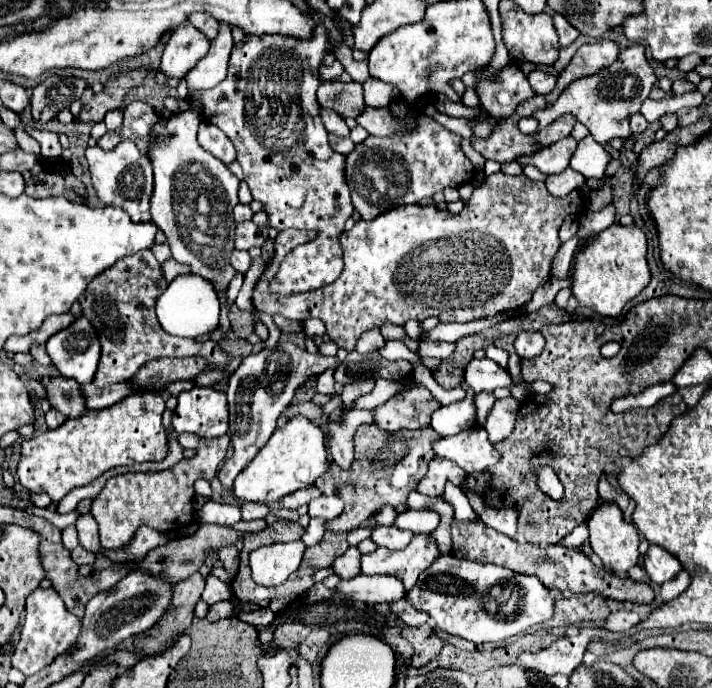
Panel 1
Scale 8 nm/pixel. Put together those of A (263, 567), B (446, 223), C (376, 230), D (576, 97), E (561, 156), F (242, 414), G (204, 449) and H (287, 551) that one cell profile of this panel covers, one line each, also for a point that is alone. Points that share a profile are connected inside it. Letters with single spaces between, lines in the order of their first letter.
A H
B C
D
E
F
G

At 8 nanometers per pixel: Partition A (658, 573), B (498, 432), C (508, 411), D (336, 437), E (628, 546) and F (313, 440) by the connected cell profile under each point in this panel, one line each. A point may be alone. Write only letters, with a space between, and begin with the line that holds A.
A
B C
D
E
F

